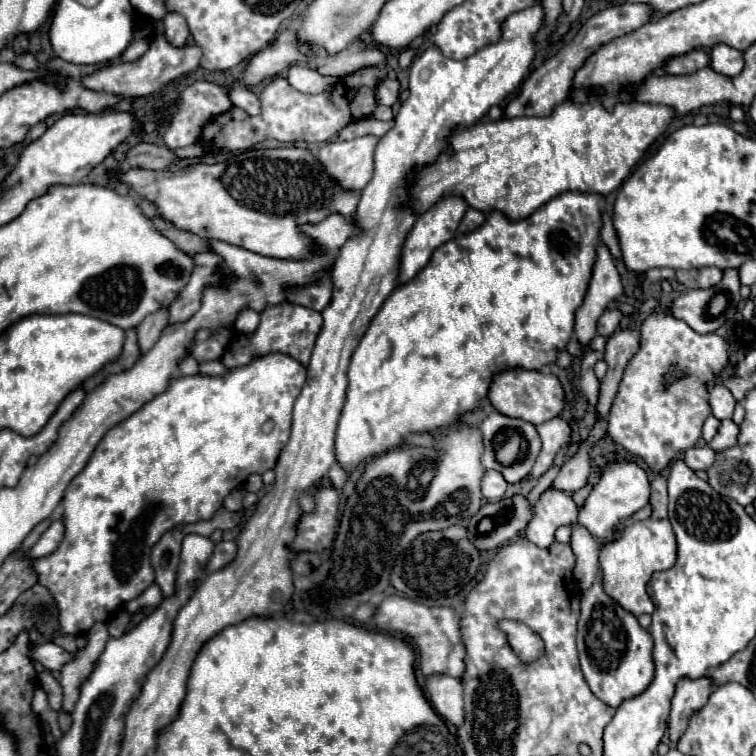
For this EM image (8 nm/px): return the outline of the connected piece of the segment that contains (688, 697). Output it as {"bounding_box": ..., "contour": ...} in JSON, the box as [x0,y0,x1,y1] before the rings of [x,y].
{"bounding_box":[668,675,716,745],"contour":[[[708,675],[698,677],[698,679],[682,677],[678,681],[676,693],[672,697],[672,711],[670,711],[670,723],[668,723],[668,733],[670,733],[672,745],[676,745],[682,731],[686,729],[688,717],[694,711],[702,709],[702,705],[706,705],[706,701],[714,689],[716,689],[716,685],[714,685],[714,681],[710,681]]]}

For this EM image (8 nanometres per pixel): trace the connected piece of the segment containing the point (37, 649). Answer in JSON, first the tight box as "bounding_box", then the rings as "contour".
{"bounding_box":[30,641,72,671],"contour":[[[46,641],[42,645],[32,645],[30,647],[30,661],[42,663],[48,671],[52,671],[52,669],[58,671],[70,659],[72,659],[72,655],[66,653],[62,647],[58,647],[52,641]]]}

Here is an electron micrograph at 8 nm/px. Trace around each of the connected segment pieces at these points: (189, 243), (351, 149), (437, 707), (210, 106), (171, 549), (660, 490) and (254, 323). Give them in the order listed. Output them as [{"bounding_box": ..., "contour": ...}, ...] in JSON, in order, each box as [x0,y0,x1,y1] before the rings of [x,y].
[{"bounding_box":[152,217,206,257],"contour":[[[154,217],[152,219],[152,223],[154,223],[154,227],[164,235],[164,237],[168,237],[178,249],[182,249],[182,253],[186,253],[188,257],[194,257],[196,253],[200,253],[200,251],[206,251],[206,245],[204,245],[204,241],[200,239],[200,237],[196,237],[196,235],[192,235],[192,233],[186,233],[186,231],[178,231],[174,225],[170,225],[168,221],[164,221],[162,217]]]},{"bounding_box":[314,135,378,193],"contour":[[[366,135],[352,141],[330,141],[314,151],[314,157],[322,161],[328,177],[340,185],[340,189],[360,193],[374,171],[374,149],[378,137]]]},{"bounding_box":[426,675,464,725],"contour":[[[432,675],[426,679],[426,695],[434,711],[452,725],[462,725],[464,721],[464,701],[462,683],[448,675]]]},{"bounding_box":[164,81,232,149],"contour":[[[196,81],[192,85],[188,85],[178,99],[178,111],[174,113],[166,133],[164,133],[164,143],[170,149],[178,149],[178,147],[186,147],[192,145],[196,141],[200,141],[202,137],[202,129],[206,127],[206,123],[210,123],[214,117],[226,113],[232,109],[232,101],[228,97],[230,87],[228,85],[218,85],[212,81]]]},{"bounding_box":[152,527,182,595],"contour":[[[174,527],[172,531],[164,533],[162,539],[152,549],[152,569],[156,575],[156,583],[162,589],[162,595],[174,593],[174,581],[176,581],[176,569],[180,563],[180,545],[182,545],[182,529]]]},{"bounding_box":[650,475,668,519],"contour":[[[658,475],[652,481],[652,495],[650,495],[650,505],[652,505],[652,519],[666,519],[666,507],[668,507],[668,491],[666,491],[666,479]]]},{"bounding_box":[234,309,260,337],"contour":[[[246,309],[246,311],[242,311],[242,313],[236,317],[234,329],[236,329],[236,333],[250,337],[250,333],[254,333],[254,329],[258,327],[258,323],[260,323],[260,315],[258,315],[256,311]]]}]

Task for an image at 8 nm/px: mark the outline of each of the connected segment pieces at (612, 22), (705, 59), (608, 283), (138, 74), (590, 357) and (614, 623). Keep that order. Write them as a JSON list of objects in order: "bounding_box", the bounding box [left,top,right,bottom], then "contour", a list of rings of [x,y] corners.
[{"bounding_box":[504,3,654,119],"contour":[[[622,3],[622,5],[612,5],[596,15],[592,15],[582,29],[578,31],[578,35],[574,37],[572,43],[568,43],[566,47],[562,47],[556,55],[552,55],[548,61],[544,61],[536,71],[532,71],[526,81],[520,87],[520,93],[516,99],[512,99],[504,111],[504,115],[508,119],[514,117],[548,117],[558,105],[562,105],[568,99],[570,87],[572,87],[572,77],[574,71],[582,67],[582,63],[586,61],[586,57],[596,51],[600,45],[612,41],[614,37],[626,35],[630,31],[636,31],[638,27],[642,27],[644,23],[652,21],[654,17],[654,7],[652,5],[642,5],[642,3]]]},{"bounding_box":[666,49,710,75],"contour":[[[696,49],[696,51],[690,51],[686,55],[680,55],[680,57],[674,57],[666,63],[666,71],[670,75],[690,75],[690,73],[696,73],[698,69],[702,67],[708,67],[710,65],[710,57]]]},{"bounding_box":[574,241,622,347],"contour":[[[600,241],[596,249],[596,263],[592,269],[592,279],[590,279],[584,303],[576,311],[574,333],[584,347],[596,335],[596,321],[604,313],[606,305],[620,295],[622,295],[622,283],[620,283],[618,269],[614,265],[614,257],[608,251],[606,243]]]},{"bounding_box":[80,35,200,99],"contour":[[[160,35],[150,43],[150,49],[132,63],[122,63],[122,65],[104,65],[98,71],[84,75],[80,83],[90,89],[90,91],[106,91],[112,95],[120,95],[126,99],[138,99],[138,97],[148,97],[156,91],[160,91],[164,85],[170,81],[188,75],[200,65],[200,49],[196,45],[184,45],[184,47],[172,47],[166,43],[166,39]]]},{"bounding_box":[578,351,600,411],"contour":[[[590,351],[582,357],[582,363],[580,363],[580,377],[578,377],[578,389],[582,389],[582,393],[586,393],[586,401],[590,401],[590,409],[588,411],[594,411],[596,405],[598,405],[598,385],[600,385],[600,379],[594,375],[594,363],[600,359],[600,353],[596,351]]]},{"bounding_box":[576,579,654,709],"contour":[[[600,579],[588,591],[582,593],[580,605],[582,613],[578,621],[576,643],[578,643],[582,673],[586,677],[586,683],[590,685],[590,691],[600,701],[616,709],[622,701],[644,693],[654,679],[652,635],[638,625],[632,613],[624,611],[614,599],[610,599],[604,593]]]}]

